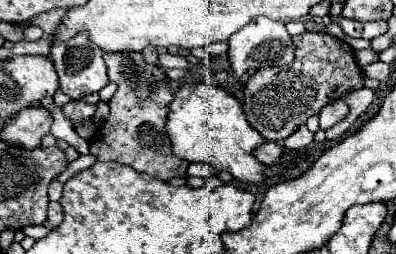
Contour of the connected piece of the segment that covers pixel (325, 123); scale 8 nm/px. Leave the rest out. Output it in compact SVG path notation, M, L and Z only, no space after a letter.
M335 101L335 105L327 105L327 107L321 111L321 115L319 115L319 119L321 119L321 129L325 131L325 129L333 127L333 125L339 123L347 113L349 113L349 107L347 107L345 101Z

